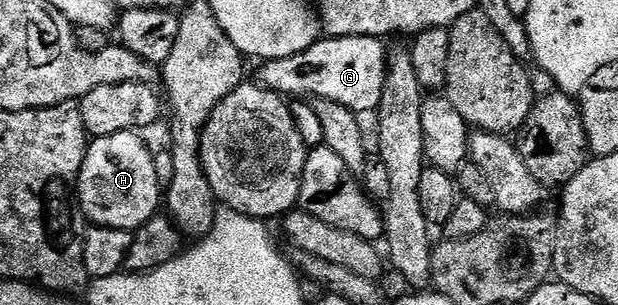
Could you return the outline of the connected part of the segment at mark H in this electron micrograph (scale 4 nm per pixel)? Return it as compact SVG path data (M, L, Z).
M139 132L119 133L97 137L89 144L80 180L76 182L76 195L85 218L92 225L135 231L157 216L156 208L162 205L162 186L153 150L148 150L140 137L143 136Z

